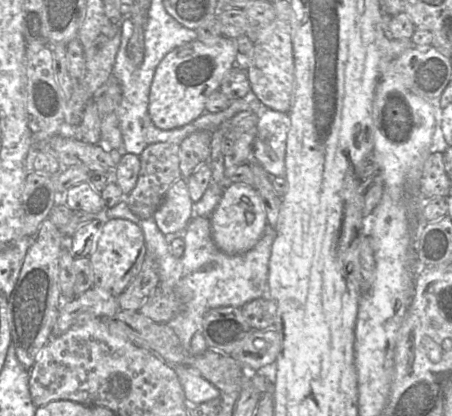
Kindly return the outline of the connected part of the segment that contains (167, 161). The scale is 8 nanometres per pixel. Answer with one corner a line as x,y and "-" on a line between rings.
169,142
148,145
141,155
140,171
134,189
127,195
126,202
139,219
152,218
160,207
169,188
180,178
179,145

